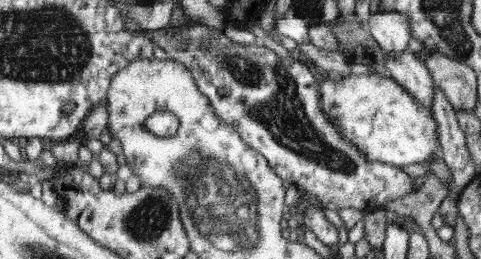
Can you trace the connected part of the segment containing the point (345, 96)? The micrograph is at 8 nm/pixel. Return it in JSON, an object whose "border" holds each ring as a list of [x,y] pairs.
{"border":[[[370,72],[335,81],[324,75],[320,80],[320,107],[366,160],[402,168],[429,161],[441,149],[432,110],[422,107],[407,88],[390,76]]]}

